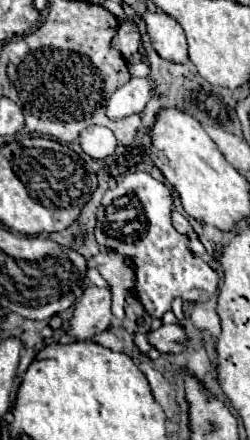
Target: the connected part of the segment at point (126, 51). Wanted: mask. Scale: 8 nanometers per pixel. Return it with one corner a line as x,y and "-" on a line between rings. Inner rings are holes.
135,24
119,26
119,32
117,32
117,36
113,38
113,44
115,44
115,48
123,54
123,58
129,60
131,54
137,52
139,46
141,46
141,34
139,34
139,28
137,28

